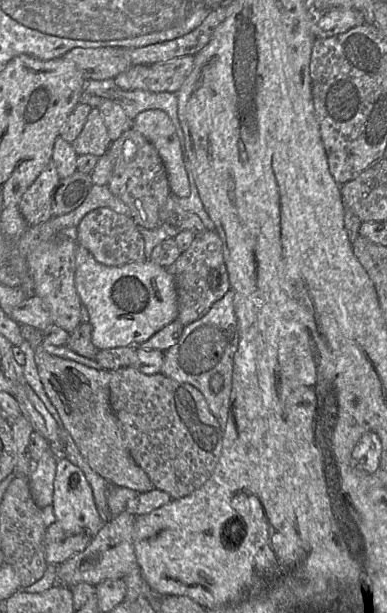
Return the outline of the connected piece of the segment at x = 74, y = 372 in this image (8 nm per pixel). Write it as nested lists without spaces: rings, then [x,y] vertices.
[[[35,348],[35,363],[45,393],[56,409],[64,429],[90,468],[109,484],[145,493],[154,486],[132,458],[122,428],[110,406],[110,371],[95,370],[77,362],[47,354]]]

